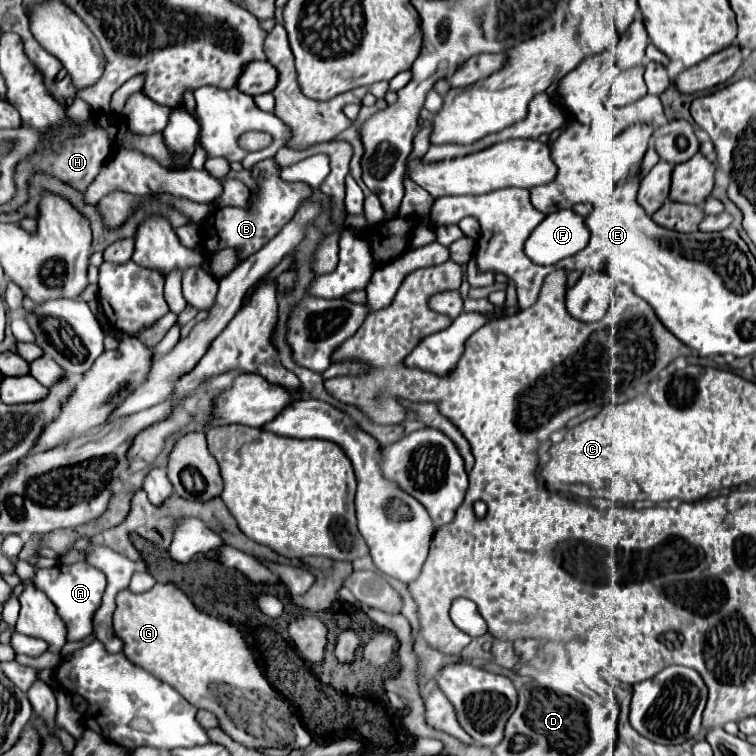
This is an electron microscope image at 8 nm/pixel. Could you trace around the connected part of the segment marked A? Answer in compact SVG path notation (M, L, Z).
M76 562L76 564L58 564L54 568L42 568L36 570L34 576L36 588L46 592L46 596L56 604L56 610L60 610L62 620L68 624L68 640L82 640L94 630L94 614L102 604L102 594L106 590L106 576L102 570L90 566L88 562Z

